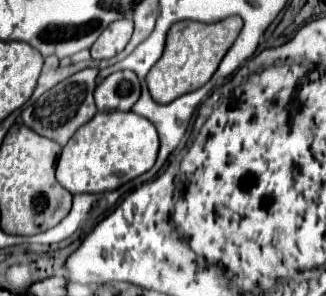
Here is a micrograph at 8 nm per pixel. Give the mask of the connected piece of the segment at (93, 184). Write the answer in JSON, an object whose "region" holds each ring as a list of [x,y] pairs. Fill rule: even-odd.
{"region":[[[132,111],[96,113],[96,117],[88,121],[88,125],[82,125],[64,147],[58,159],[56,179],[72,195],[112,191],[150,171],[156,163],[158,147],[156,127],[148,119]]]}

